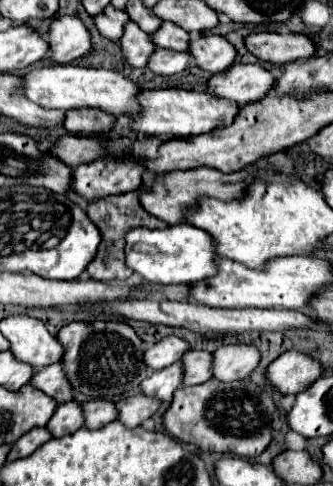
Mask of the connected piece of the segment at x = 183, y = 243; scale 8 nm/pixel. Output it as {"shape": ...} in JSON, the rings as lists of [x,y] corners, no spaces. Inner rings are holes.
{"shape":[[[178,224],[164,230],[136,228],[126,234],[128,266],[152,284],[196,284],[200,280],[214,278],[218,274],[216,258],[216,242],[208,232],[192,224]]]}

